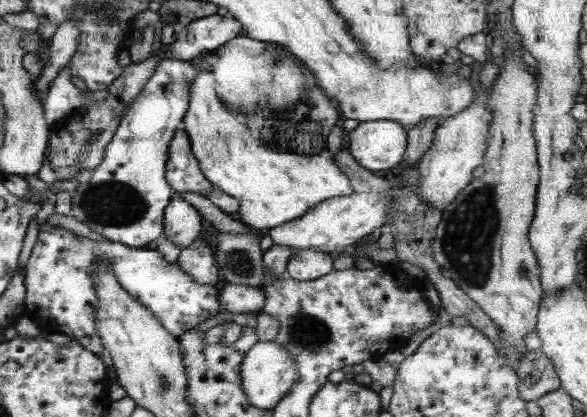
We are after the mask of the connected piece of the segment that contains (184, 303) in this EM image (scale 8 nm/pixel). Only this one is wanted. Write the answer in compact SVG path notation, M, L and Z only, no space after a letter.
M45 222L39 227L38 240L23 274L26 286L23 304L25 320L30 322L36 331L66 334L86 350L100 355L104 347L97 333L95 306L98 297L93 284L93 270L98 263L110 265L120 286L132 298L145 304L164 328L176 338L182 332L194 329L200 322L214 318L222 311L217 299L219 286L224 284L221 279L214 286L202 284L182 270L178 261L168 262L156 249L132 248L114 241L94 241Z

